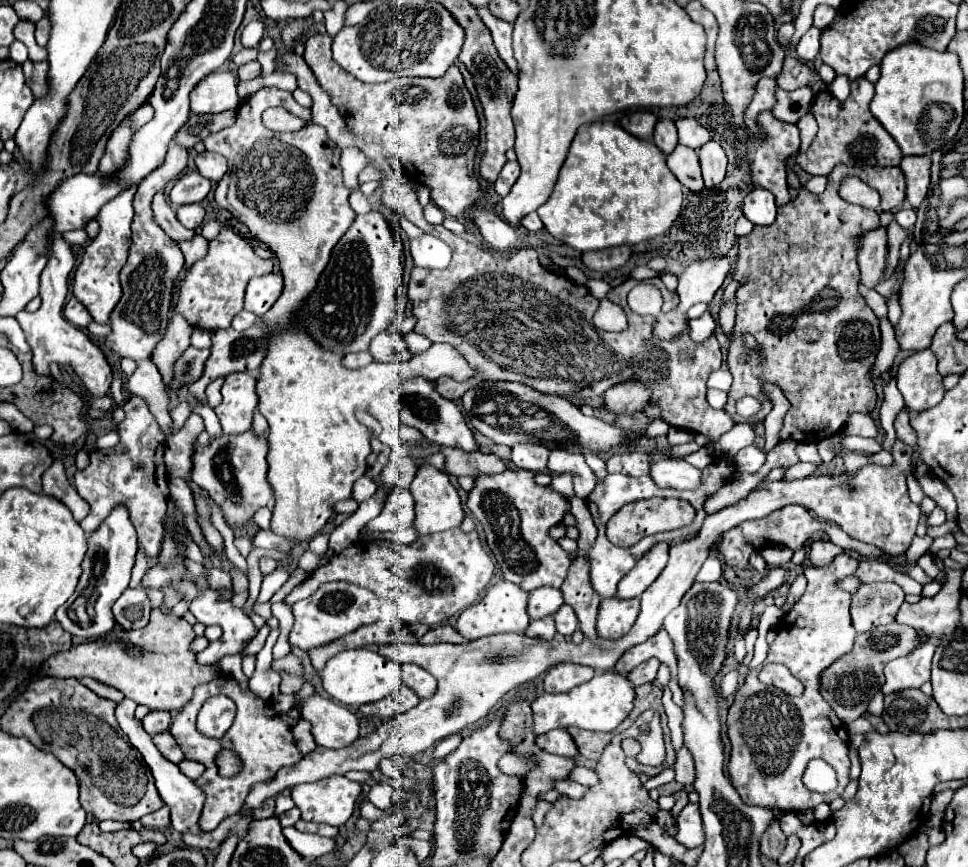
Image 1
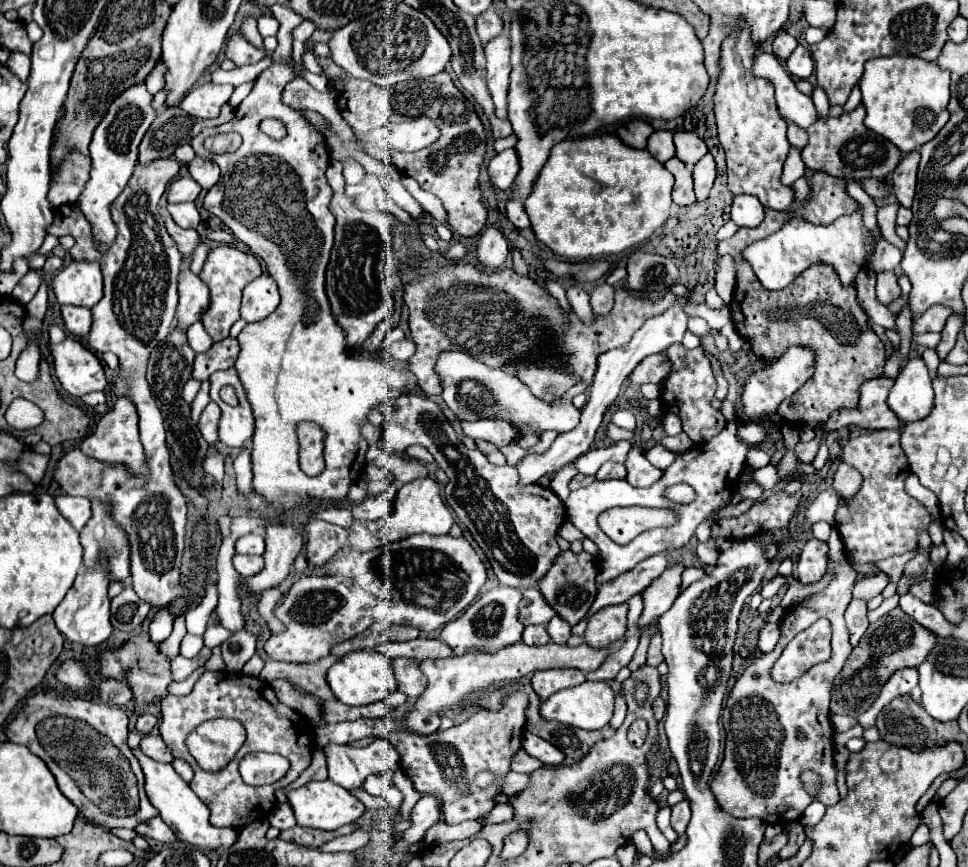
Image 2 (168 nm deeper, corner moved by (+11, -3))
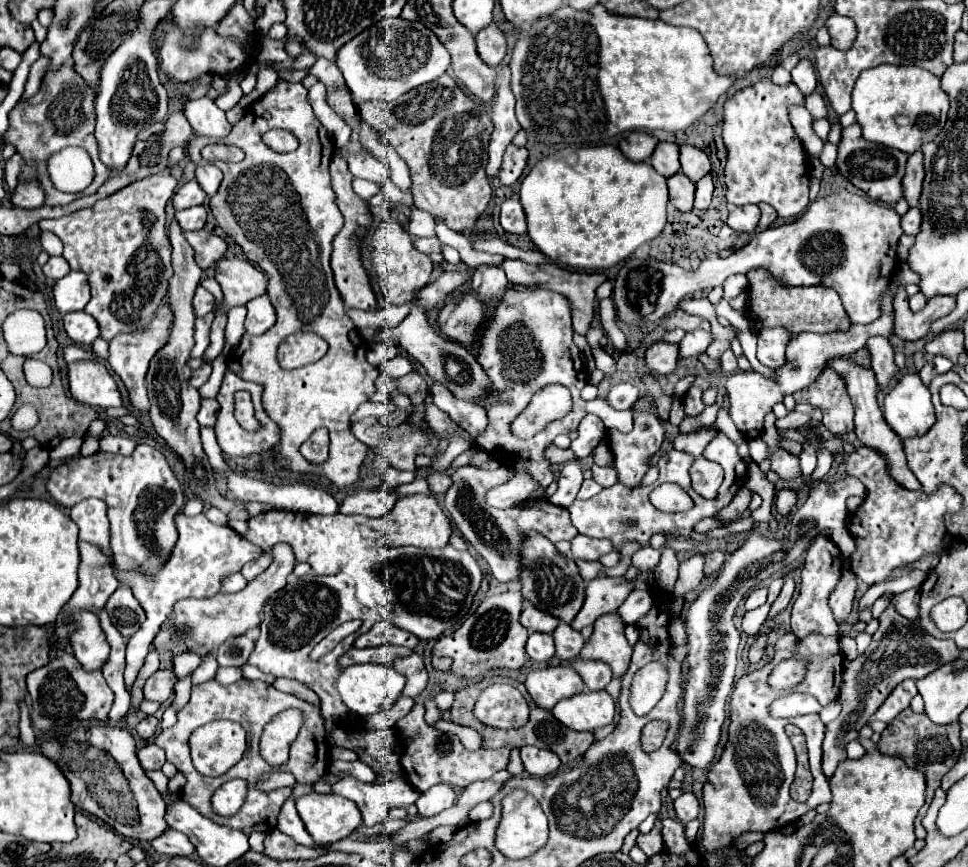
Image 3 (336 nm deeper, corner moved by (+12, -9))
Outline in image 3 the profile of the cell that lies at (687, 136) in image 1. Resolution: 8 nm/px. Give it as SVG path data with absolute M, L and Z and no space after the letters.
M681 145L679 147L681 151L681 171L695 183L699 181L703 175L707 175L711 171L711 163L709 163L709 157L705 151L693 147L693 145Z

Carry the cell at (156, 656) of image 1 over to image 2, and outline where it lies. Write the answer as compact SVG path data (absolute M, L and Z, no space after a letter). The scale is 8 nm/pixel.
M140 633L126 641L120 649L112 653L104 653L100 661L100 673L108 679L128 679L134 699L138 703L158 703L162 697L166 697L166 687L170 685L170 659L158 653L158 645L150 641L148 633Z

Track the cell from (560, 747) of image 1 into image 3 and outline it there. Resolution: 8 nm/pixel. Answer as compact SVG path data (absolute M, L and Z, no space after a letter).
M521 747L521 759L525 765L525 771L535 777L545 777L551 775L559 769L561 761L553 751L545 751L539 747Z

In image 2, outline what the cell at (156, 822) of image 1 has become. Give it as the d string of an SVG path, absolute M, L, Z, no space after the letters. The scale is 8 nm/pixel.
M154 817L154 819L146 821L146 823L140 823L140 825L136 827L136 831L138 831L142 837L150 837L150 839L156 839L156 841L166 843L166 845L170 845L170 843L176 841L174 831L172 831L160 817Z

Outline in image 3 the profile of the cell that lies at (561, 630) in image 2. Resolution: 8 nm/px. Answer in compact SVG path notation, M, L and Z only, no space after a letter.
M559 623L557 629L553 631L555 639L555 649L557 649L557 659L573 659L579 655L585 639L581 637L579 631L575 631L567 623Z

